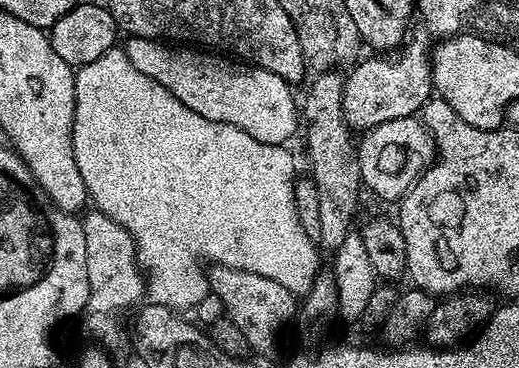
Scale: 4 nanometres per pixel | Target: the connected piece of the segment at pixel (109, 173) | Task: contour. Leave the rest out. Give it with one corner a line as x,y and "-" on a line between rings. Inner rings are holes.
115,46
108,49
96,62
88,62
84,67
77,69
74,77
74,89
76,90
76,110
74,111
74,153
76,154
76,166
80,166
80,178
84,178
86,195
89,203
99,212
103,212
108,218
112,218
134,240
138,251
138,262
148,273
148,296
153,303
162,304
165,308
175,310
188,310
195,307
196,300
207,291
208,272
202,269
202,260
210,260
214,264
232,266
236,270
248,270
252,274
264,274
264,278
272,278
272,282
280,282
284,290
295,294
305,294
309,291
320,271
318,265
319,249
316,244
308,240
304,229
300,226
297,217
296,202
294,201
294,156
289,152
289,147
280,144
265,144
256,142
252,134
244,134
244,130
233,128
231,124
212,122
184,106
180,98
176,98
160,82
152,82
132,62
128,62
128,54
121,47
-
166,288
174,292
187,292
193,296
166,296

